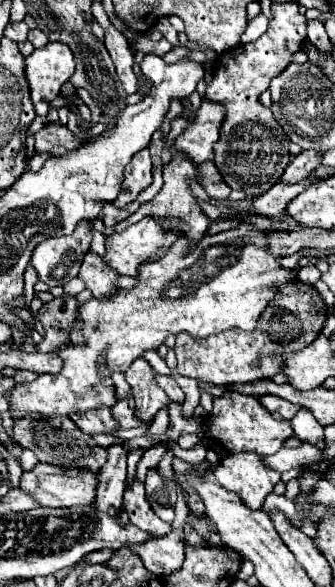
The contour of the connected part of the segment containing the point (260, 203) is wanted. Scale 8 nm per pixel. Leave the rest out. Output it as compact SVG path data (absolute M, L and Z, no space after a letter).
M308 176L304 182L298 182L298 184L292 184L292 186L286 186L286 184L274 184L268 194L262 194L262 198L254 198L254 204L252 204L252 210L258 214L258 216L266 216L266 218L274 218L278 214L282 214L286 210L286 204L298 196L306 184L314 182L316 176Z

